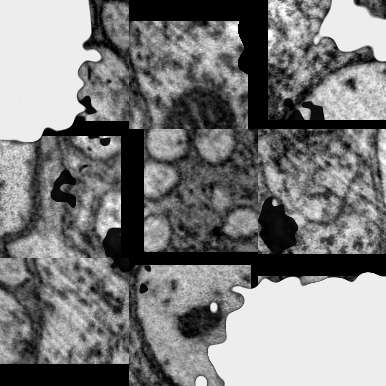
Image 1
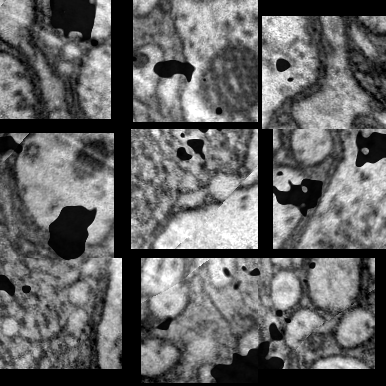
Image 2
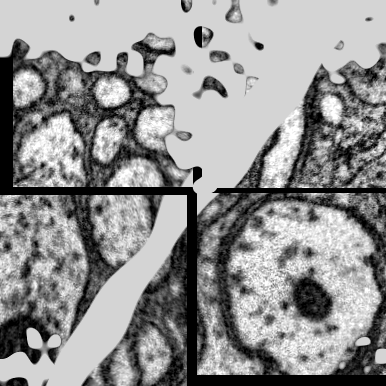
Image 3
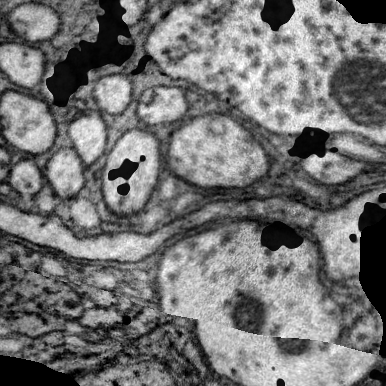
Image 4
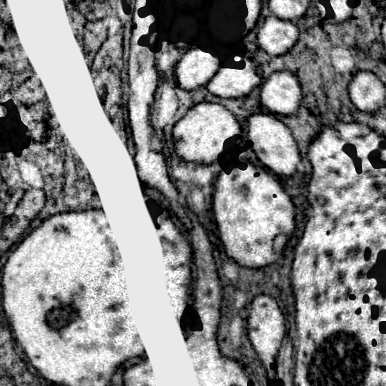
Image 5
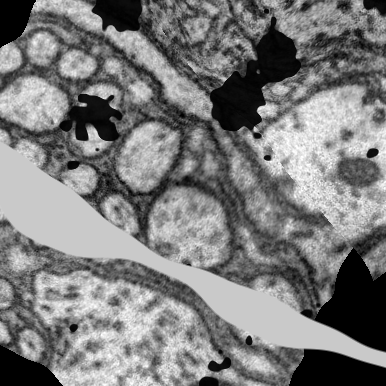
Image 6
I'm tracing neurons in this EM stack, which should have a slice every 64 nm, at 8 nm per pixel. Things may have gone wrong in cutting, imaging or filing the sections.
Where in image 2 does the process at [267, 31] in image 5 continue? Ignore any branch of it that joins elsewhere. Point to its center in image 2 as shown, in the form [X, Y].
[169, 298]

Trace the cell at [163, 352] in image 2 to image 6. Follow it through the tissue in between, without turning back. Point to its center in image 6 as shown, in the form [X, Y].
[80, 180]

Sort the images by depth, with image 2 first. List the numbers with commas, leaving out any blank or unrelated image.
2, 6, 3, 4, 1, 5

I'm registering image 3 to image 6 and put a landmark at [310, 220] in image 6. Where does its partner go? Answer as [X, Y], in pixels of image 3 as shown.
[226, 326]

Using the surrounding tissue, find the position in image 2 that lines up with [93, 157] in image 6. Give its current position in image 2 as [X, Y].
[368, 339]

